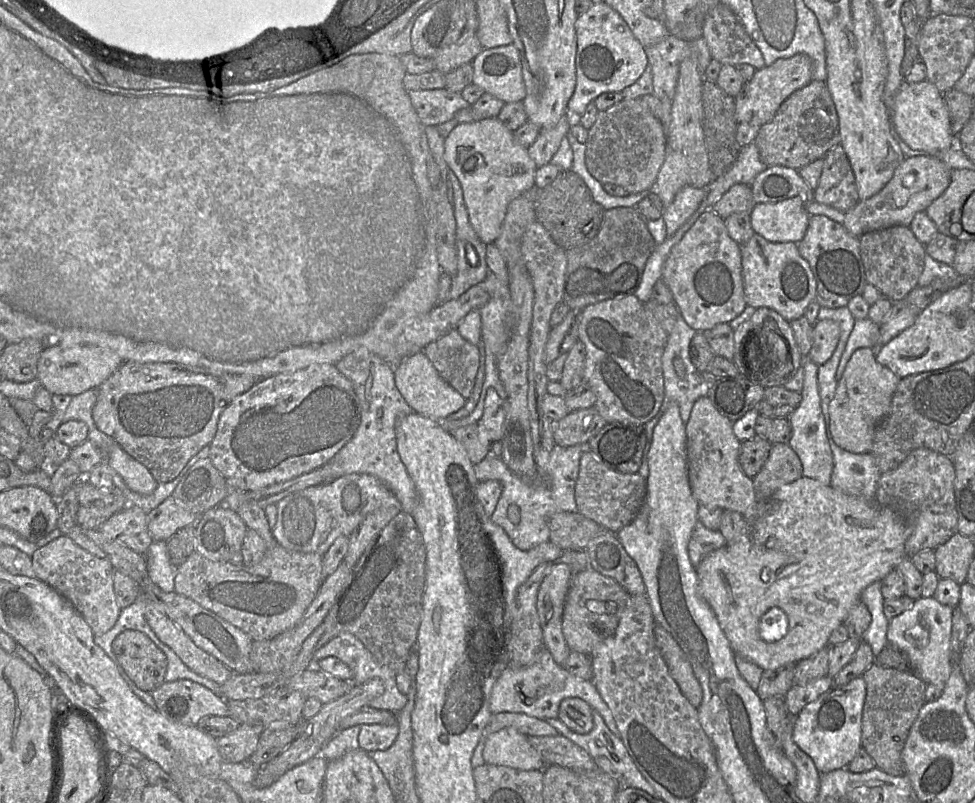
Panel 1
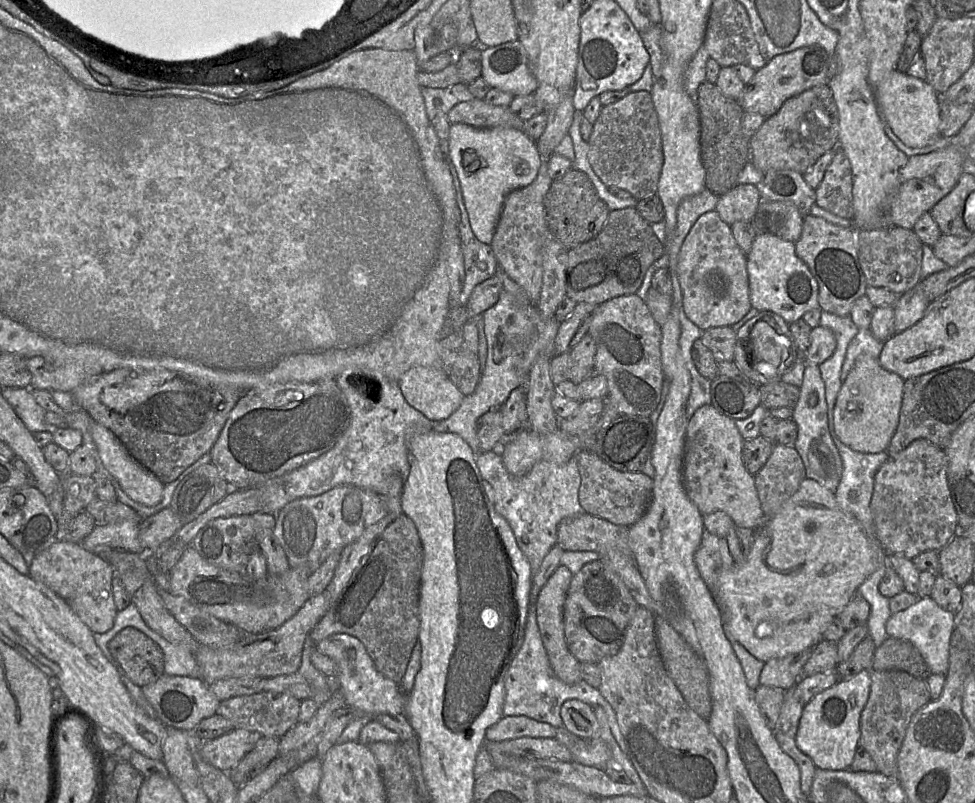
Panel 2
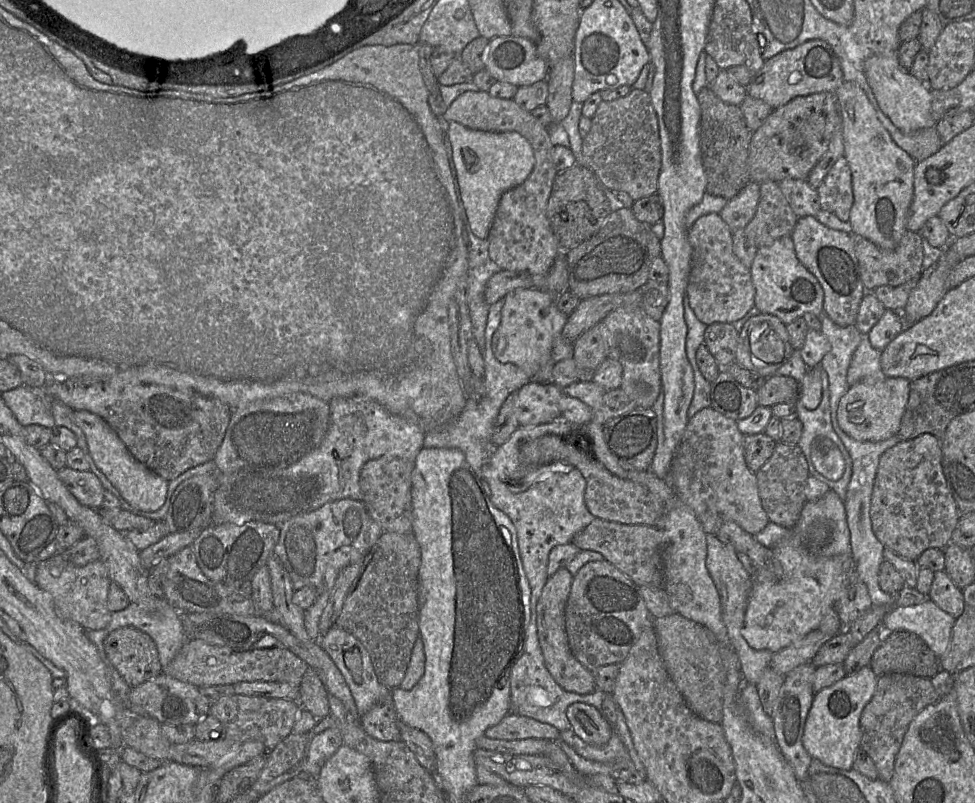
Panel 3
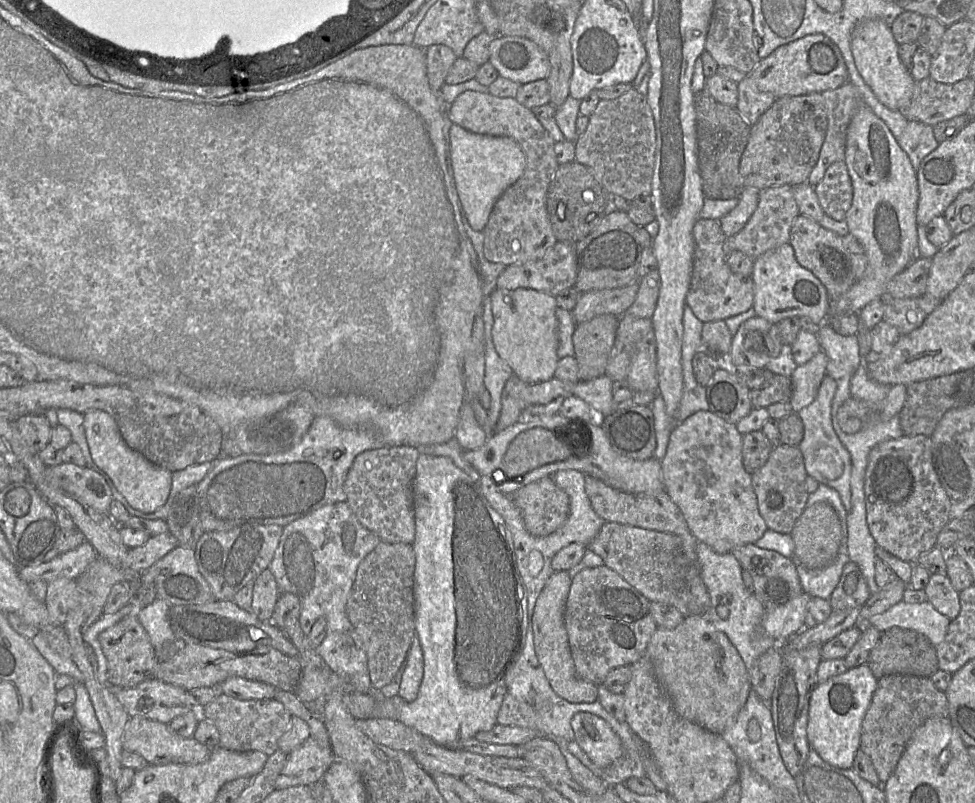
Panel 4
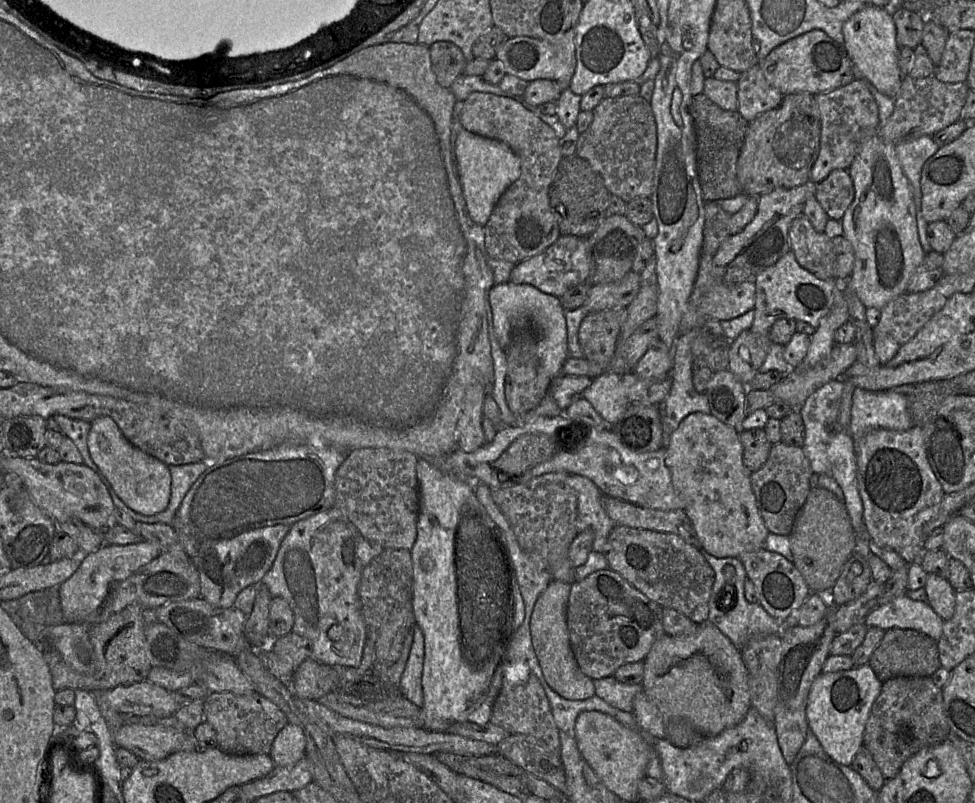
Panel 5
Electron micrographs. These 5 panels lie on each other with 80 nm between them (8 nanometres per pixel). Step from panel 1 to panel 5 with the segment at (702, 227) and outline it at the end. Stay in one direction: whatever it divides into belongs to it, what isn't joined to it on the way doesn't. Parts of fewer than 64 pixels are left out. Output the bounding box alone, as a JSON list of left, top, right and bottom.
[690,250,756,320]

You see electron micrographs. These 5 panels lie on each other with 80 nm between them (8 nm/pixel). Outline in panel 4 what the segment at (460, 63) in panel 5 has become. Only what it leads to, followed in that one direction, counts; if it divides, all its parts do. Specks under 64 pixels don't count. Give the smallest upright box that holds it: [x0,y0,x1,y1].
[424,44,458,91]

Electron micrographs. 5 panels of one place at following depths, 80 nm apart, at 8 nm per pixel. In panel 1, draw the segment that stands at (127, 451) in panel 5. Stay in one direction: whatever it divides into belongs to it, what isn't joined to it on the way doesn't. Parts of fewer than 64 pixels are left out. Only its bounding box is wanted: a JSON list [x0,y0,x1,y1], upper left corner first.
[107,443,158,495]

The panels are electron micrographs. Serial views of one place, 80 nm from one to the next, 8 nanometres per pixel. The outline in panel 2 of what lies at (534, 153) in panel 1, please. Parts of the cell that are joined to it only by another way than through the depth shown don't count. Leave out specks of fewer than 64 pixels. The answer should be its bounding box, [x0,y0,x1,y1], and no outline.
[535,93,574,157]

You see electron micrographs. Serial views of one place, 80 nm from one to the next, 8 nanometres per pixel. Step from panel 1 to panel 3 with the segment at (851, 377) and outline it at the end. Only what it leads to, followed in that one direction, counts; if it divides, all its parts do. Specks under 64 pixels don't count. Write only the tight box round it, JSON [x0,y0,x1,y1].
[838,377,909,442]

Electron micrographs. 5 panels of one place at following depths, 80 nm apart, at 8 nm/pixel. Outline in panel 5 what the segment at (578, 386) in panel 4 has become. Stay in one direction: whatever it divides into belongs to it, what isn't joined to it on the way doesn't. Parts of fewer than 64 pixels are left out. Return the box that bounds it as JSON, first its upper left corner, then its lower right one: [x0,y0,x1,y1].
[582,372,630,424]

